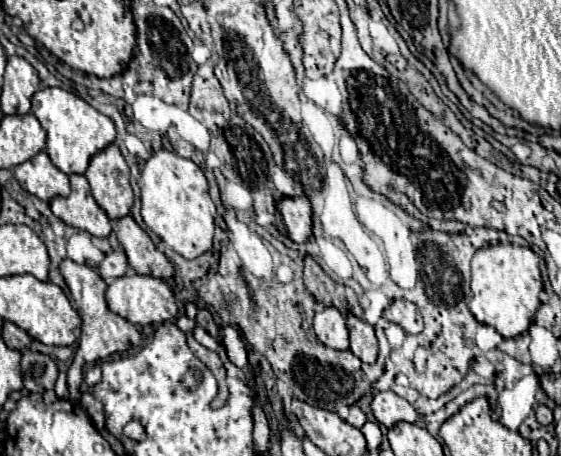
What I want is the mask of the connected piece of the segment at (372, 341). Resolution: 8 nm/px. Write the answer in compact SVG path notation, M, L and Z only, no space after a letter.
M352 313L346 315L346 325L350 331L350 349L364 363L374 363L378 355L378 339L374 335L374 327Z

